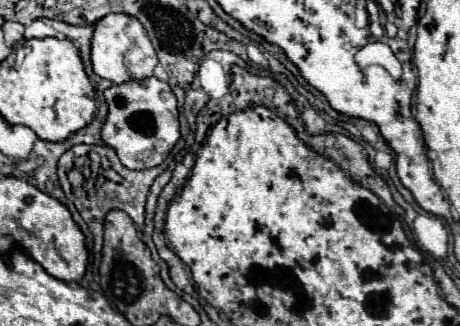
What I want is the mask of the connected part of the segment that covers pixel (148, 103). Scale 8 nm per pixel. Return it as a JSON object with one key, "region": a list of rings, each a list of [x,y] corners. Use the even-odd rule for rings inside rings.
{"region":[[[154,75],[140,81],[130,79],[126,83],[108,87],[104,91],[104,99],[108,105],[108,115],[100,131],[102,141],[112,147],[120,163],[132,171],[158,167],[180,139],[176,97],[170,85]]]}

